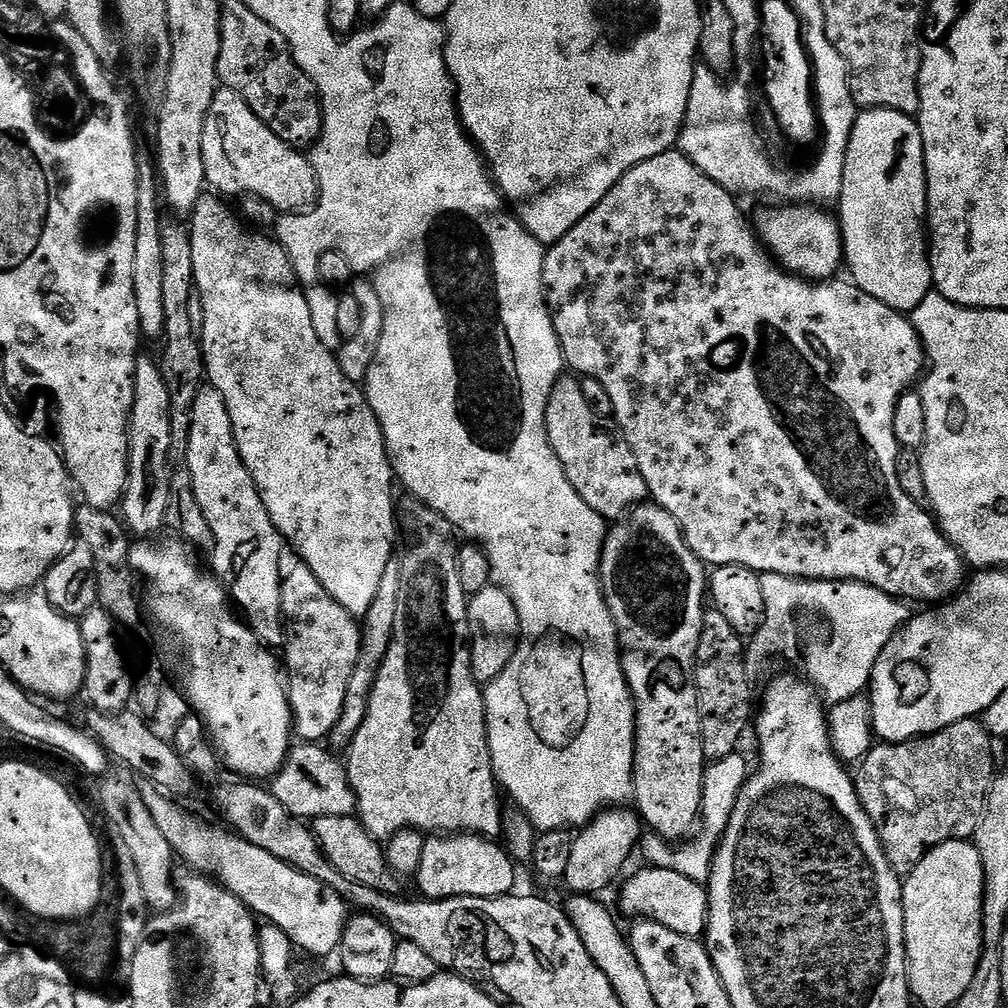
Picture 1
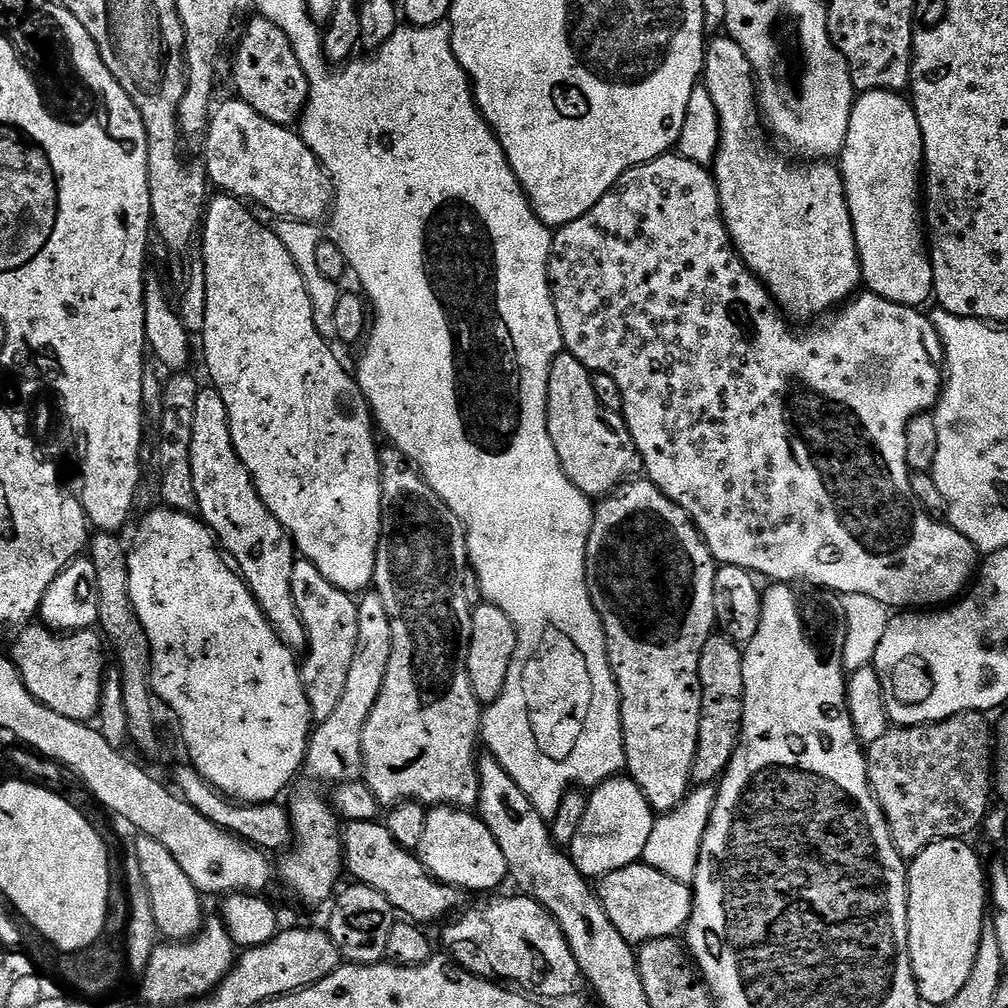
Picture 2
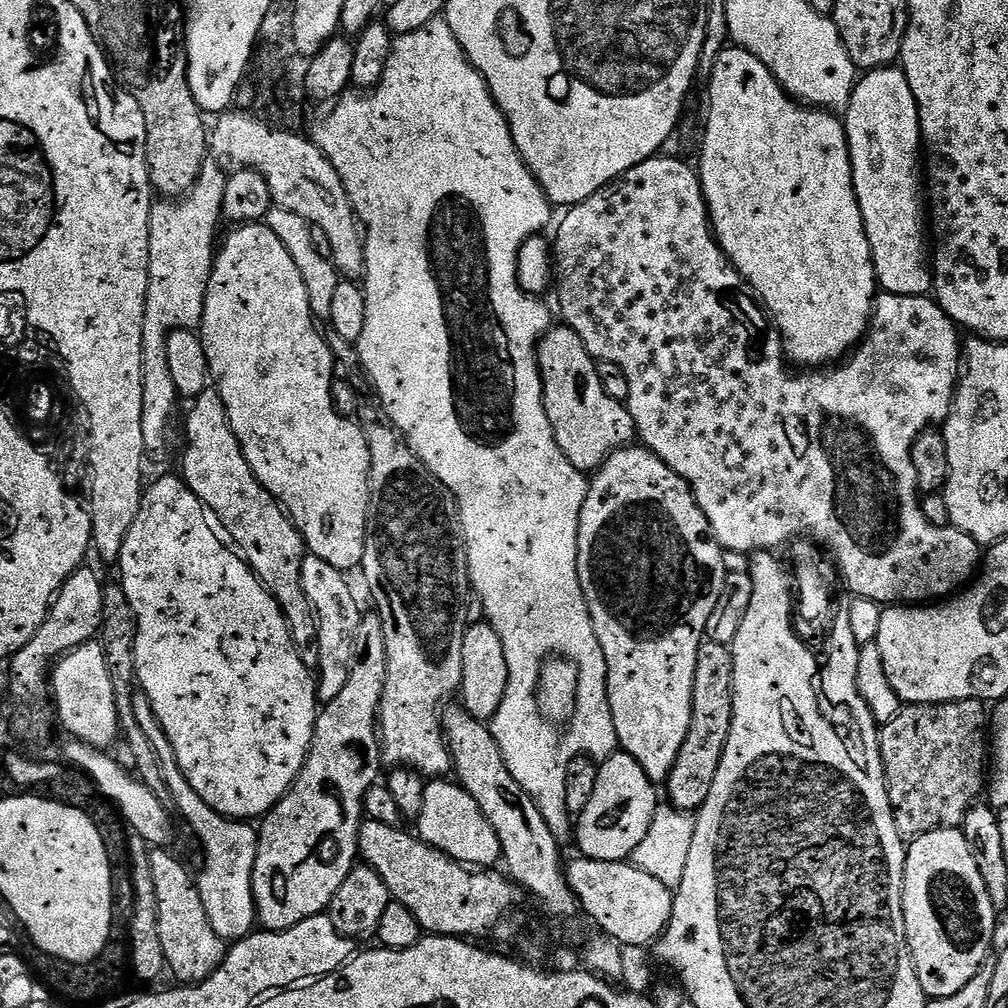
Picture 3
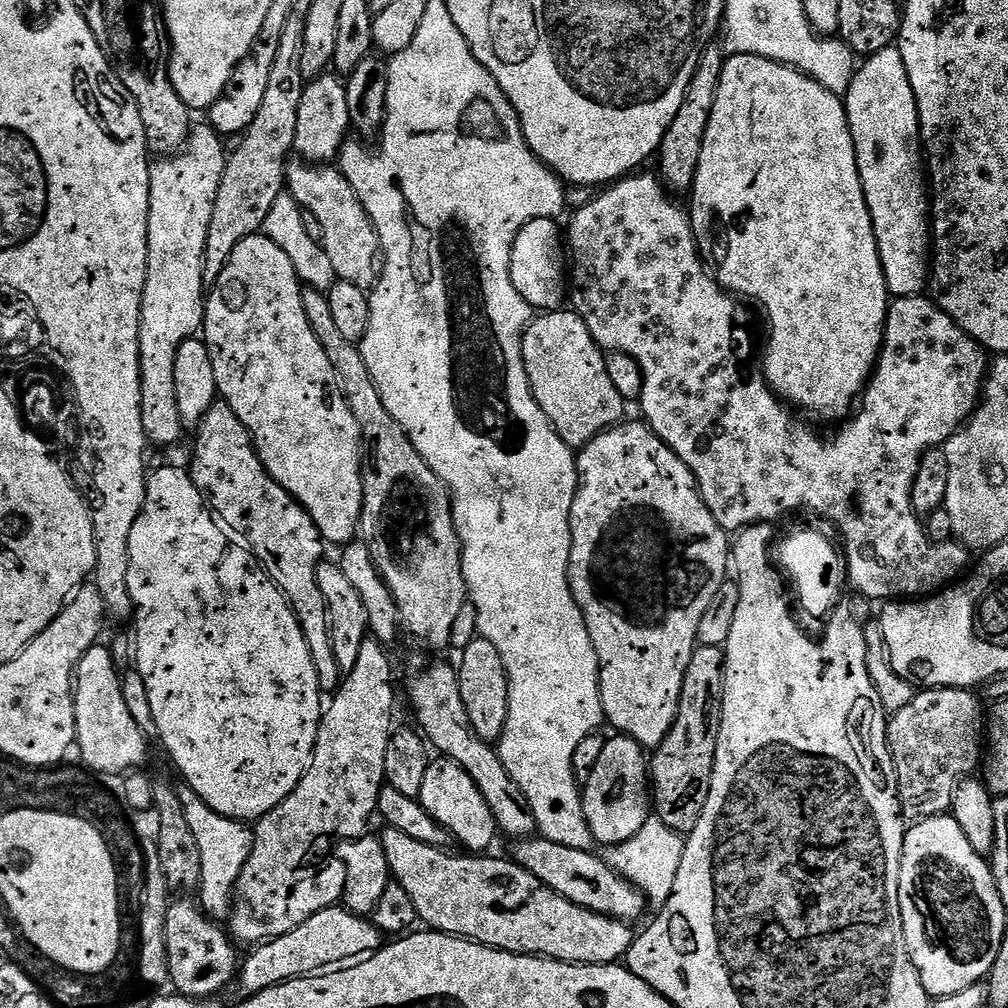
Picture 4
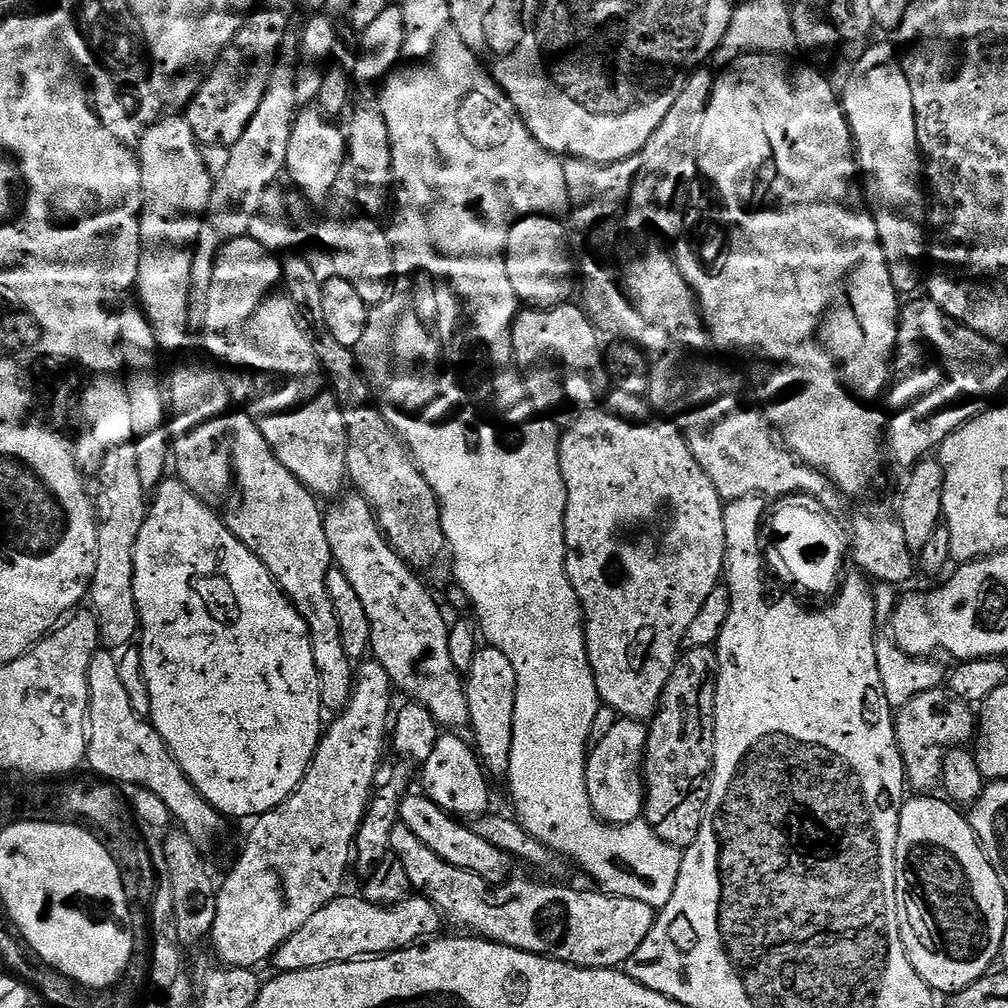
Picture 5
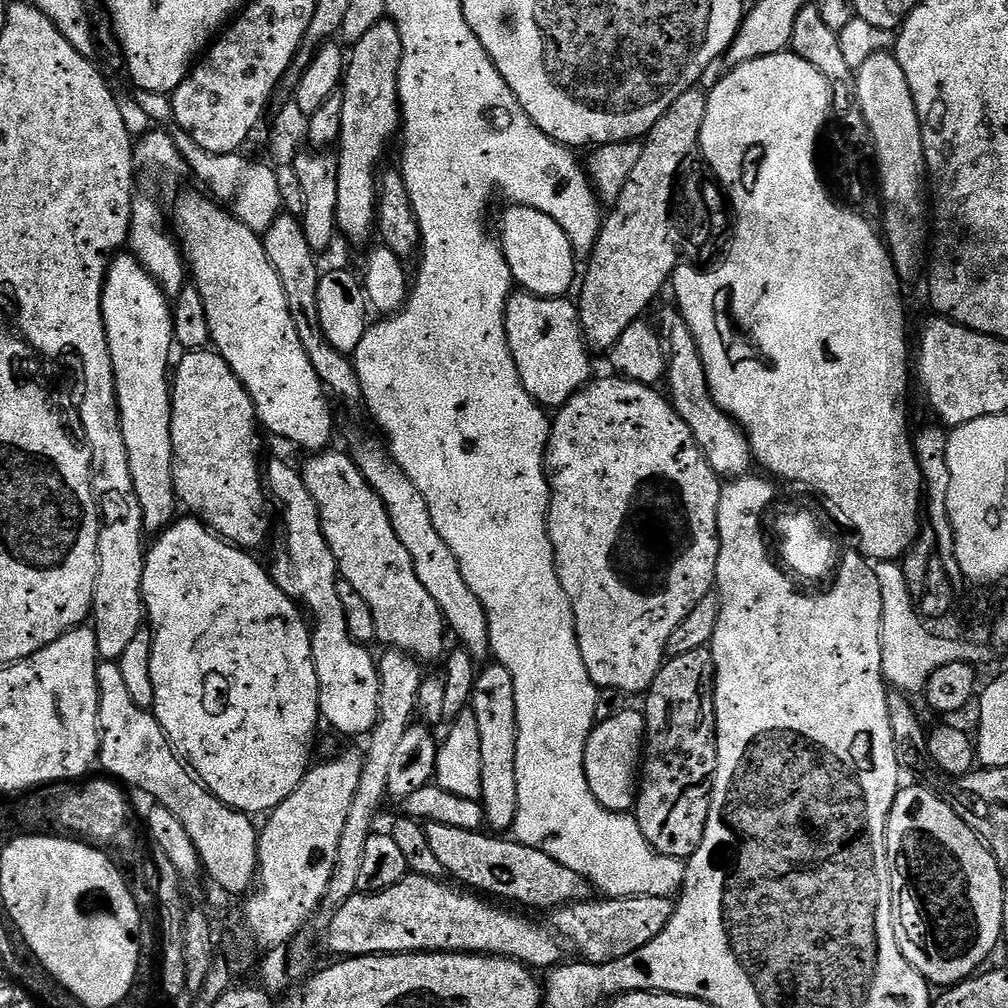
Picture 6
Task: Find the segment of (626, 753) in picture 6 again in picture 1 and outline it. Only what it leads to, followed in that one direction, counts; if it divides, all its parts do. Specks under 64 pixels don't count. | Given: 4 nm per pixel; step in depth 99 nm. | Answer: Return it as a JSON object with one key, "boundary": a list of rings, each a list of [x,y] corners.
{"boundary":[[[605,810],[596,816],[588,825],[575,833],[570,862],[566,866],[563,887],[569,888],[569,893],[578,896],[595,897],[596,892],[608,888],[616,879],[621,879],[620,871],[628,864],[632,851],[637,851],[642,840],[642,821],[635,811]]]}

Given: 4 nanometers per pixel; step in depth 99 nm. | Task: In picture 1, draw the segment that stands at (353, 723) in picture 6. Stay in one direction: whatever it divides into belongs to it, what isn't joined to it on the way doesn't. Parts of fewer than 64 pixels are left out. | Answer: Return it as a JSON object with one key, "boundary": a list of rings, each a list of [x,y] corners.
{"boundary":[[[205,386],[198,390],[198,398],[194,398],[194,410],[192,411],[192,421],[190,422],[190,438],[188,439],[188,469],[190,470],[190,478],[192,479],[192,489],[194,490],[194,498],[198,498],[198,506],[202,506],[202,514],[206,518],[206,522],[212,531],[211,543],[216,544],[216,569],[215,575],[221,584],[224,585],[227,595],[230,597],[231,603],[237,609],[241,608],[243,619],[246,621],[252,633],[258,637],[260,643],[269,649],[276,650],[283,645],[286,635],[284,626],[284,613],[280,611],[280,586],[282,583],[282,568],[280,572],[280,559],[284,556],[284,548],[286,549],[286,541],[280,532],[274,526],[274,522],[270,518],[270,514],[266,510],[266,506],[262,502],[262,498],[258,494],[258,490],[254,486],[254,478],[250,478],[250,474],[246,470],[246,466],[241,462],[240,455],[236,449],[236,439],[232,433],[232,422],[230,420],[230,410],[226,408],[226,402],[222,398],[222,394],[218,394],[218,390],[211,386]]]}

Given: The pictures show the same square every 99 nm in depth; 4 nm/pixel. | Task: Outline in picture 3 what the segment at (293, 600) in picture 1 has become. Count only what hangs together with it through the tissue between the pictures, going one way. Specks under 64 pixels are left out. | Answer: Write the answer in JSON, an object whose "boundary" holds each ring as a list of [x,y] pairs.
{"boundary":[[[308,554],[302,562],[302,578],[300,585],[312,607],[316,617],[316,658],[318,668],[318,696],[327,702],[338,698],[346,686],[346,678],[350,678],[354,659],[354,634],[358,634],[362,609],[348,585],[349,577],[339,572],[330,562],[322,562],[322,558]]]}

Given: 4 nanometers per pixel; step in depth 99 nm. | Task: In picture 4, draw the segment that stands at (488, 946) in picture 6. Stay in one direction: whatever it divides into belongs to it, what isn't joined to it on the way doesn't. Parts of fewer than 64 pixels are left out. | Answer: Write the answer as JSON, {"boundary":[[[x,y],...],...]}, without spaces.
{"boundary":[[[343,906],[323,908],[318,914],[306,918],[302,926],[290,930],[290,934],[276,936],[273,940],[265,940],[263,944],[257,944],[251,949],[248,957],[243,957],[238,968],[238,985],[244,991],[245,997],[257,996],[262,990],[284,984],[288,980],[300,980],[304,976],[323,973],[325,970],[335,969],[345,962],[356,962],[369,954],[379,952],[382,947],[382,933],[371,919],[363,916],[355,916]]]}

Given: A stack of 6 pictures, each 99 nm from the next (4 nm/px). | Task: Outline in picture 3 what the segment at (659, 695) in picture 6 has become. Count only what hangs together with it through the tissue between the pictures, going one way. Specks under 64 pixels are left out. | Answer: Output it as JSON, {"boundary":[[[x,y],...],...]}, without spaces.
{"boundary":[[[705,639],[698,650],[698,662],[694,670],[694,694],[692,695],[692,721],[686,734],[686,742],[682,742],[682,750],[678,750],[678,758],[670,770],[666,781],[668,788],[667,803],[679,812],[695,813],[706,802],[710,794],[710,786],[714,782],[714,774],[720,765],[724,747],[732,725],[732,649],[727,644],[719,644]]]}

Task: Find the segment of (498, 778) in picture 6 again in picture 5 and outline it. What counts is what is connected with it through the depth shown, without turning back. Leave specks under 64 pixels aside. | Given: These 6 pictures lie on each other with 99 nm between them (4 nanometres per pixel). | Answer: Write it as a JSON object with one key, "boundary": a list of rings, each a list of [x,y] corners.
{"boundary":[[[483,647],[475,649],[474,662],[470,662],[470,670],[466,673],[464,693],[468,703],[468,728],[481,764],[493,777],[504,778],[510,766],[510,746],[514,746],[514,702],[518,694],[518,678],[514,666],[510,666],[510,658],[506,658],[502,650]]]}

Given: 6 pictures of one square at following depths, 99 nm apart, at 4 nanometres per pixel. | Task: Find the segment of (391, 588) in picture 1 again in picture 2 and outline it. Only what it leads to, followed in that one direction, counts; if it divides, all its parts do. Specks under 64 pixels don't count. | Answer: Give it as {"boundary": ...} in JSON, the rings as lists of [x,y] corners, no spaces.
{"boundary":[[[375,594],[361,595],[358,600],[358,642],[354,646],[354,662],[350,662],[350,675],[346,678],[346,690],[342,690],[342,699],[338,701],[334,714],[330,714],[330,718],[319,721],[311,733],[306,757],[306,772],[309,772],[310,775],[321,776],[322,779],[329,780],[329,785],[332,786],[361,779],[364,771],[364,755],[360,749],[362,730],[370,710],[374,710],[374,702],[378,702],[378,694],[382,690],[382,682],[386,678],[386,666],[390,666],[391,649],[390,618],[386,614],[386,606],[382,602],[382,598]]]}

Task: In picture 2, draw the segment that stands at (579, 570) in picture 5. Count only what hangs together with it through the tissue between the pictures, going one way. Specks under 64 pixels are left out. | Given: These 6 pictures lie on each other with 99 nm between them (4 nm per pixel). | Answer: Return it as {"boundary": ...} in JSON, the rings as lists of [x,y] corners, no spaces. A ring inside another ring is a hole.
{"boundary":[[[632,478],[620,484],[615,492],[608,493],[595,505],[592,517],[592,529],[588,534],[586,546],[586,575],[588,575],[588,589],[594,610],[598,610],[598,618],[604,627],[604,640],[608,643],[608,661],[612,667],[612,673],[616,679],[616,685],[620,691],[620,721],[622,722],[622,734],[624,735],[624,760],[627,775],[642,790],[646,802],[650,802],[653,813],[663,814],[673,812],[679,808],[685,796],[690,791],[692,766],[694,754],[698,746],[698,726],[700,725],[700,675],[698,674],[698,662],[702,646],[713,635],[717,627],[716,607],[714,606],[714,578],[716,577],[717,562],[710,554],[710,550],[704,545],[704,539],[700,531],[692,523],[692,519],[677,506],[670,497],[656,484],[647,478]],[[635,516],[656,516],[660,524],[636,524],[632,532],[636,536],[612,537],[627,520]]]}

